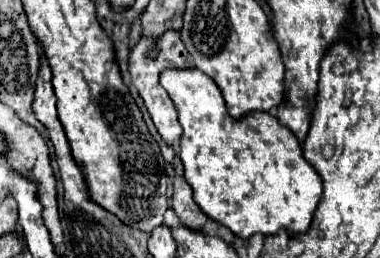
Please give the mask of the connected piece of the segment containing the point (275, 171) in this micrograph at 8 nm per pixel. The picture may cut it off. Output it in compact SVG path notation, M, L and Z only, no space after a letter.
M166 69L160 85L178 111L182 125L178 155L200 209L240 239L256 233L274 235L278 229L306 233L322 197L322 181L302 157L296 135L270 113L256 111L238 121L232 119L218 85L200 69Z

